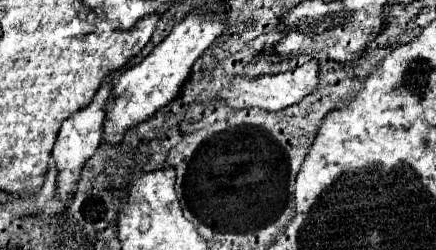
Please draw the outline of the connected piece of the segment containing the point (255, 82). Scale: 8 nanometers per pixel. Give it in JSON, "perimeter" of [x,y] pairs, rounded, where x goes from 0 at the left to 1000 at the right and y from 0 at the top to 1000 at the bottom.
{"perimeter":[[[711,240],[674,280],[647,288],[647,296],[606,296],[606,304],[537,304],[528,344],[500,368],[500,400],[509,400],[509,416],[528,424],[528,432],[601,432],[610,448],[633,448],[647,440],[656,424],[679,416],[683,400],[693,400],[697,384],[706,384],[711,368],[720,368],[729,336],[729,248]]]}

